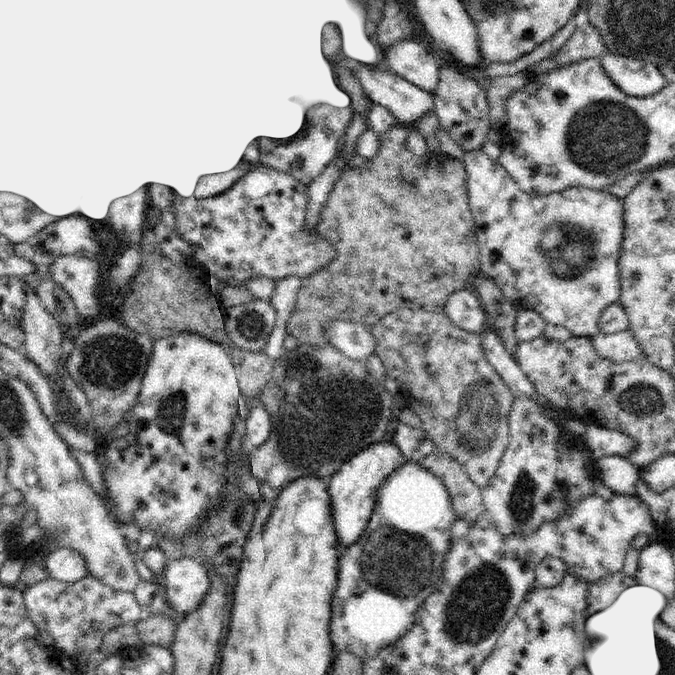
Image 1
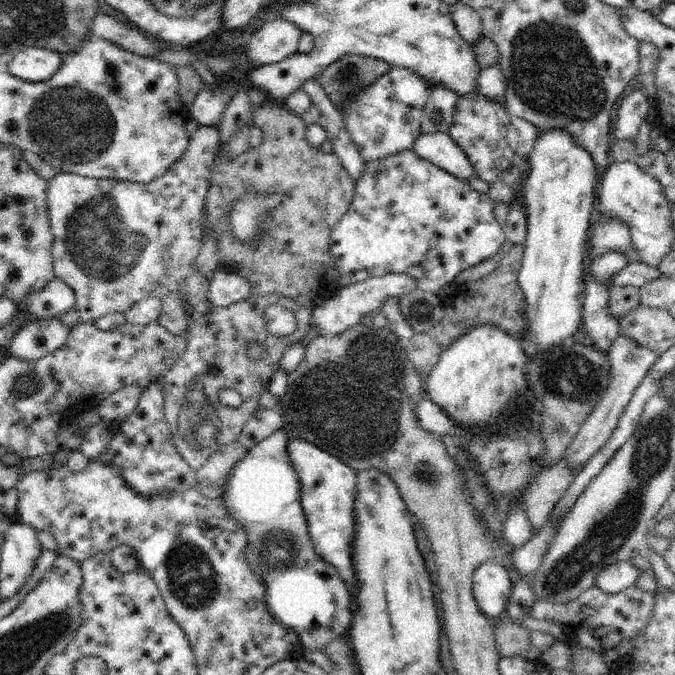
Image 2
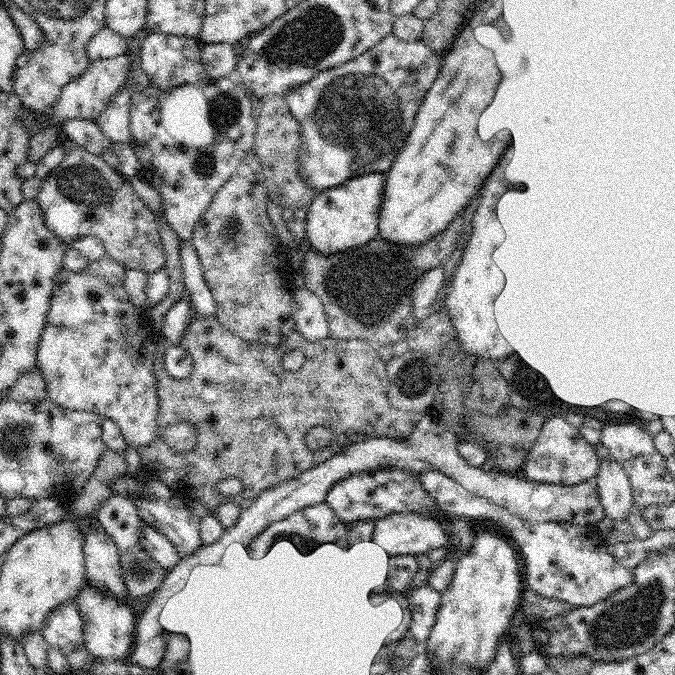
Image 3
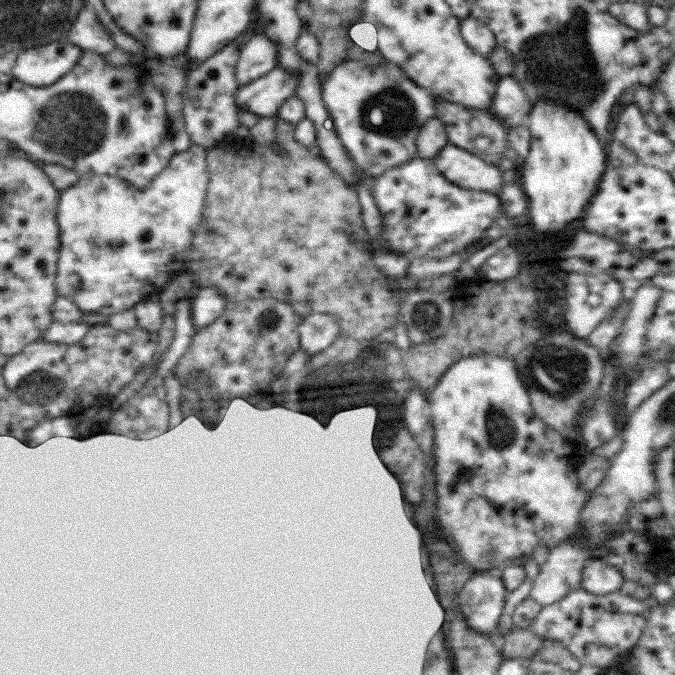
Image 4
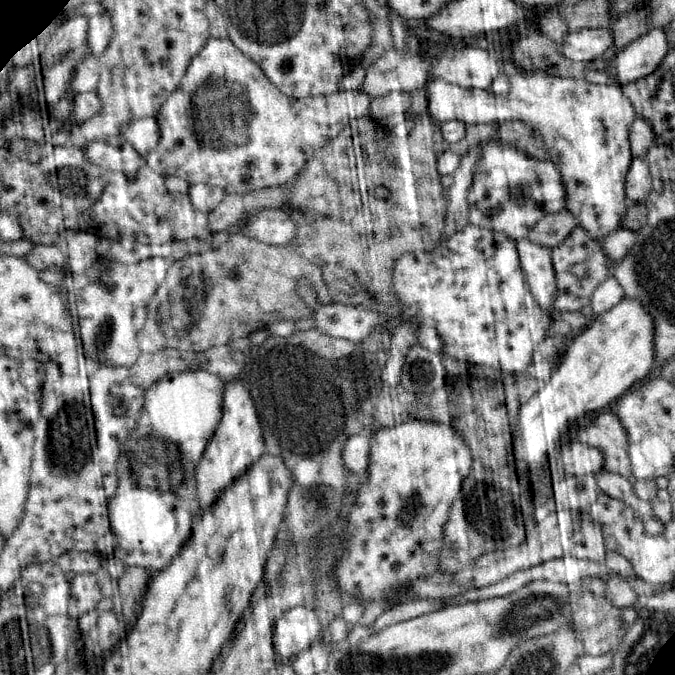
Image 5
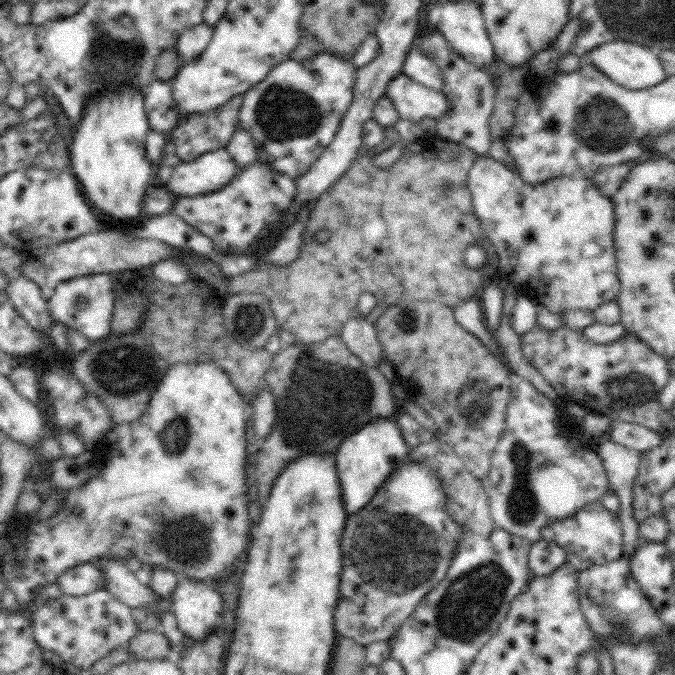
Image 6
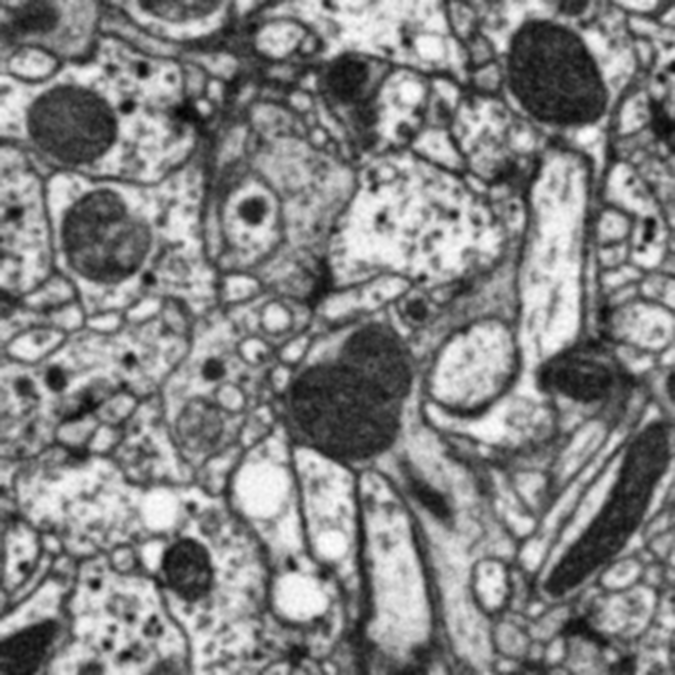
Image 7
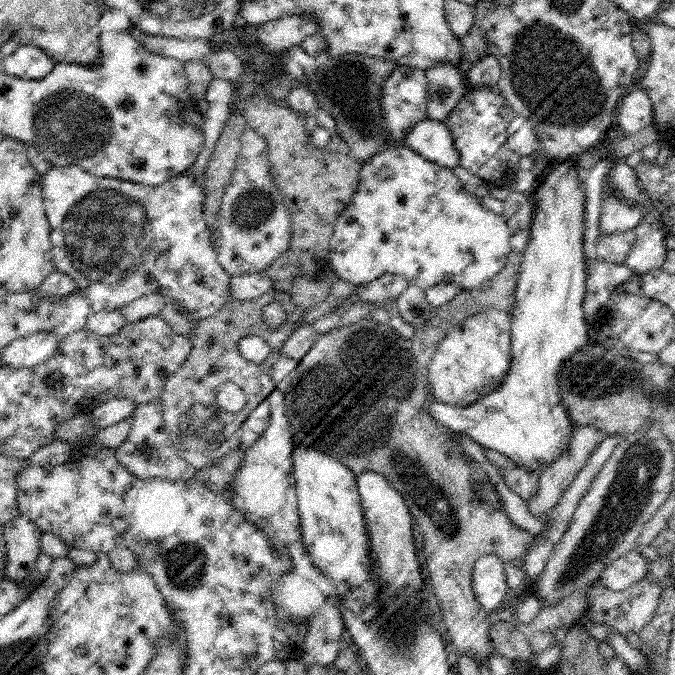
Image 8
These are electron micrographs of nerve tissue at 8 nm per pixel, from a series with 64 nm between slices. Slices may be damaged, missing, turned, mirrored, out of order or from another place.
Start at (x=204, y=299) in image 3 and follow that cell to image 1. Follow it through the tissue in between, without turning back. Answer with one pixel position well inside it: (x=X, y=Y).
(x=463, y=308)

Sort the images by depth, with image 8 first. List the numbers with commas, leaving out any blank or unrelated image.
8, 7, 2, 5, 1, 4, 6, 3

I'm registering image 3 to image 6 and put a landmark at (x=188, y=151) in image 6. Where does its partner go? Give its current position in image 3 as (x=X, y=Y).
(x=409, y=564)

